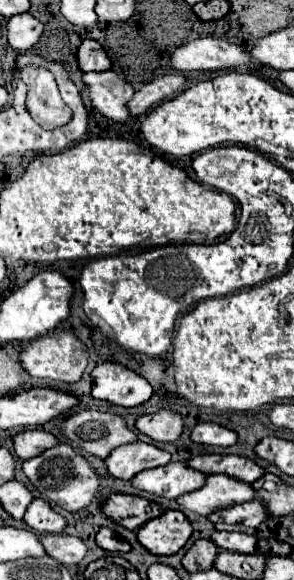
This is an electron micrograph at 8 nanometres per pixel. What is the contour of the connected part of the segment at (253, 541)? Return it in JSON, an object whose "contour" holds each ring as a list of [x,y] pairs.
{"contour":[[[215,531],[211,539],[217,543],[217,547],[237,553],[255,553],[257,551],[257,537],[239,533],[239,531]]]}

